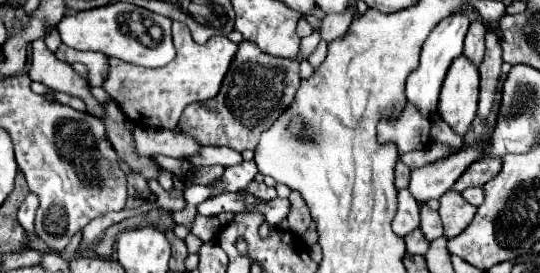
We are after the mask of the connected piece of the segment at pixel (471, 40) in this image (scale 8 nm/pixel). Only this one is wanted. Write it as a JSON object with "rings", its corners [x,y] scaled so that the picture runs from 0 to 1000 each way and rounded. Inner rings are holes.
{"rings":[[[876,77],[869,114],[865,114],[865,136],[861,136],[861,172],[857,172],[857,201],[865,216],[872,216],[872,231],[887,238],[894,223],[894,201],[898,201],[898,136],[902,121],[902,99],[894,77]]]}

